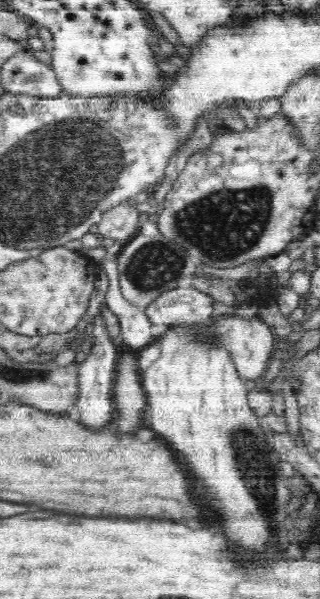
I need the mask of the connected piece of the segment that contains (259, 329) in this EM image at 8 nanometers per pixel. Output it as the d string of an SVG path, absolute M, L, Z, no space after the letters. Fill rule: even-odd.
M226 315L217 318L214 325L214 332L220 338L220 342L228 348L233 356L234 365L237 368L239 377L246 380L259 381L268 366L270 355L276 350L277 337L275 332L257 316L251 319L234 318Z

